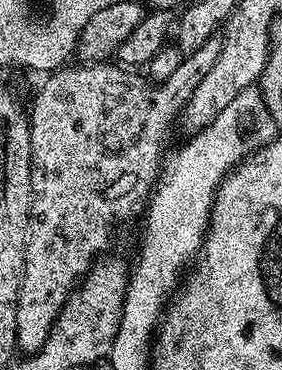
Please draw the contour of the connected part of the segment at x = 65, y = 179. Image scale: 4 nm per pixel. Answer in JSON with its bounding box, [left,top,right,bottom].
[16,36,221,354]

